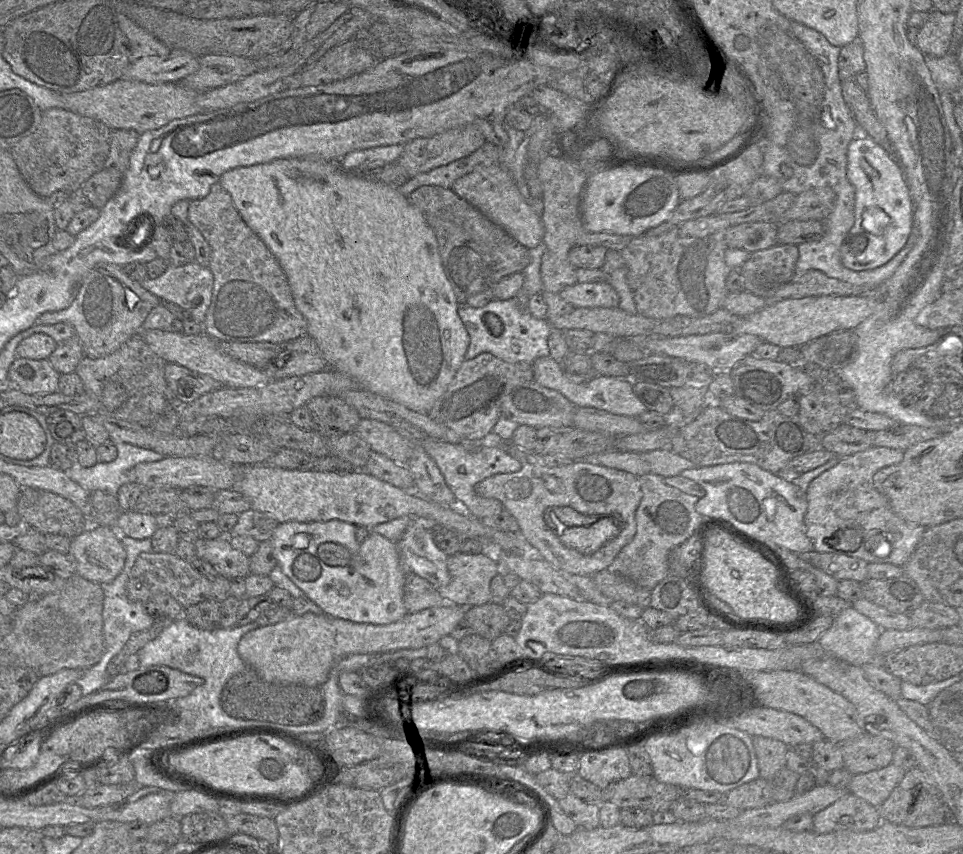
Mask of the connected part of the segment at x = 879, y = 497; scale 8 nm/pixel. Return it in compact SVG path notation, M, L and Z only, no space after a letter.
M871 446L840 458L834 467L810 482L805 492L807 511L804 523L814 551L843 554L871 564L904 566L926 528L898 517L887 498L873 485L877 471L899 464L903 457L904 451Z

